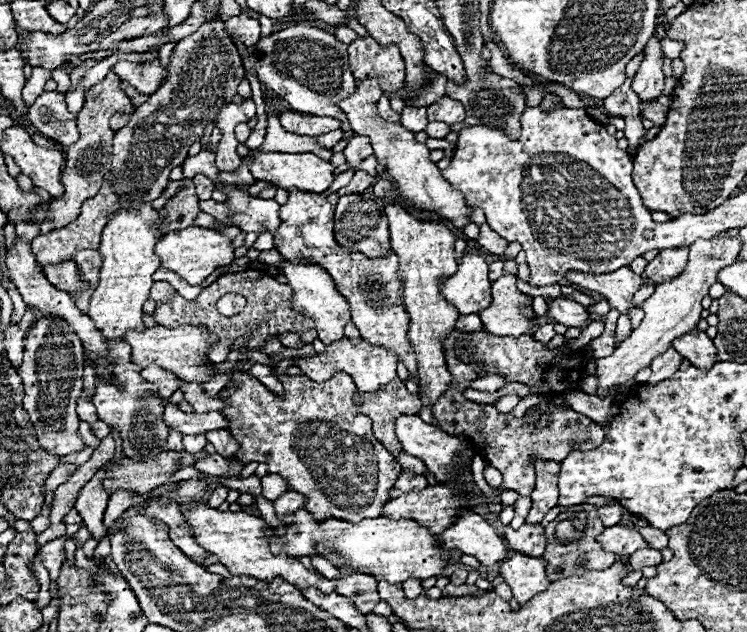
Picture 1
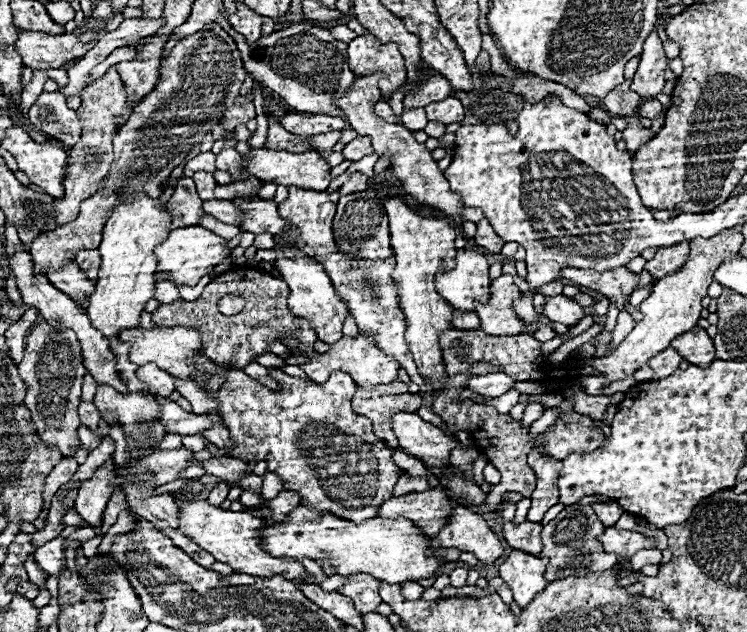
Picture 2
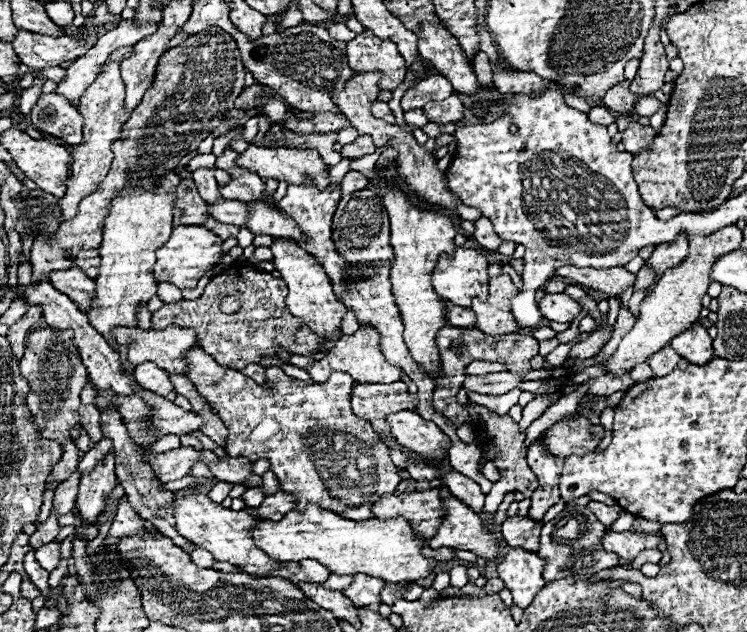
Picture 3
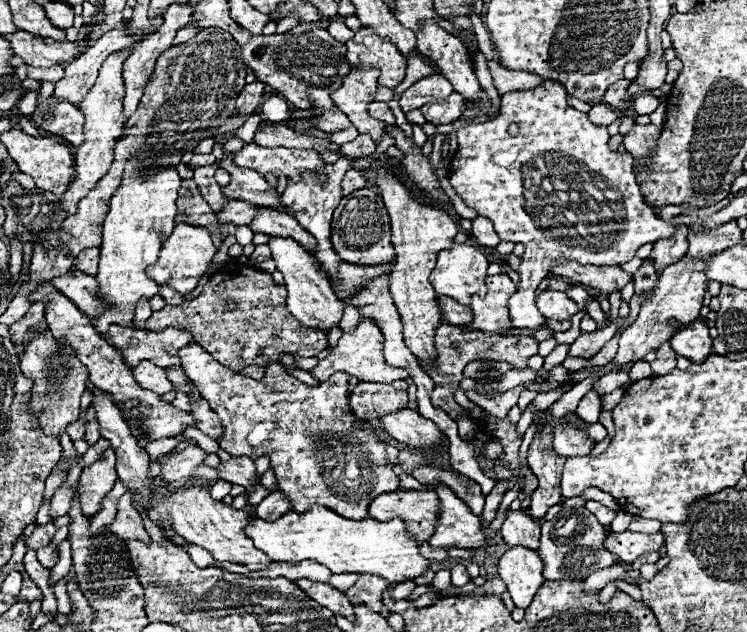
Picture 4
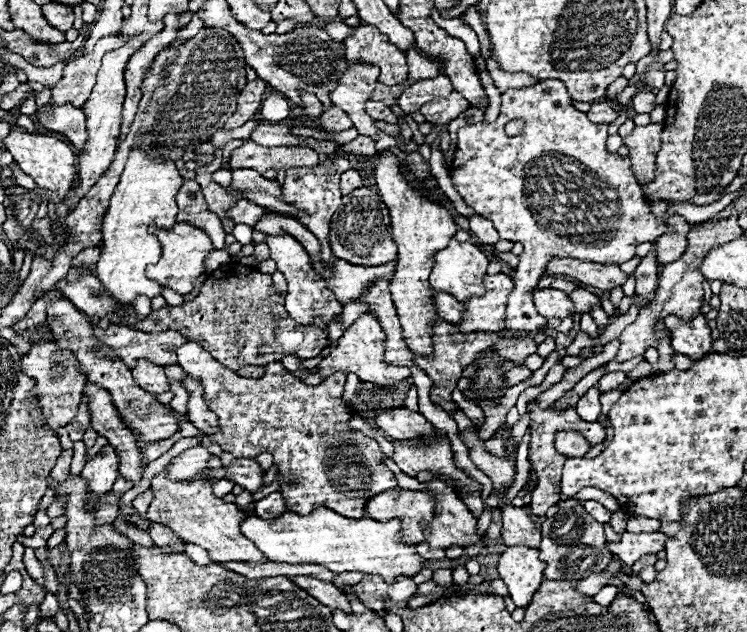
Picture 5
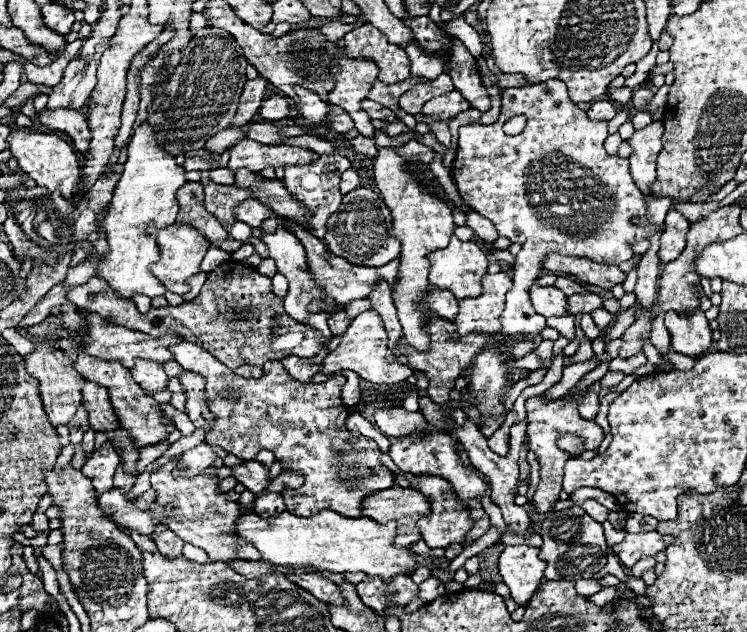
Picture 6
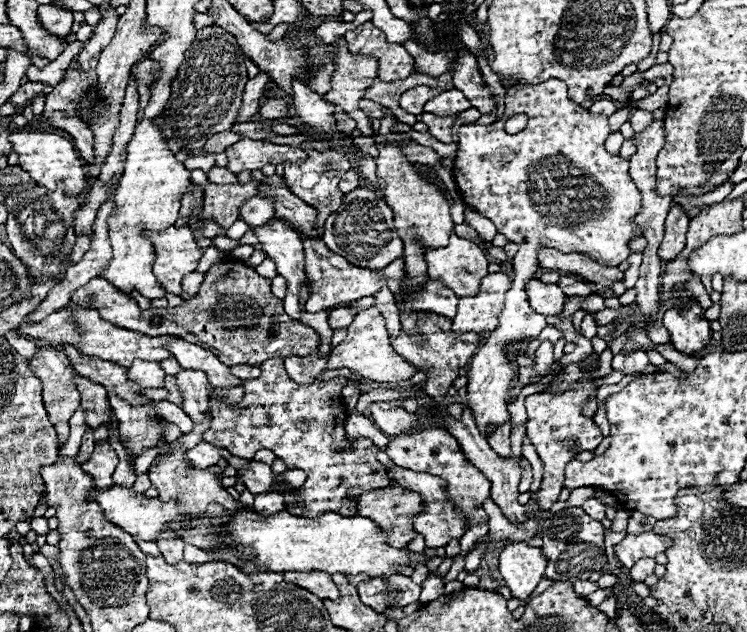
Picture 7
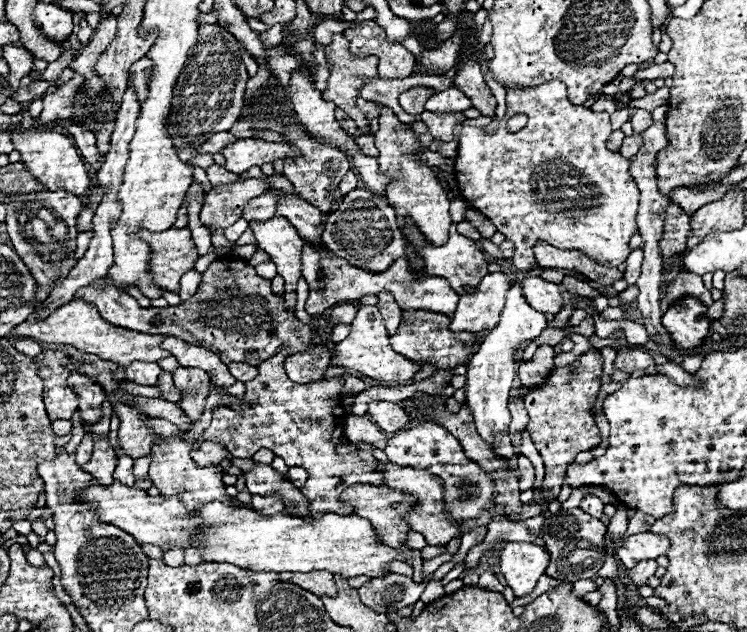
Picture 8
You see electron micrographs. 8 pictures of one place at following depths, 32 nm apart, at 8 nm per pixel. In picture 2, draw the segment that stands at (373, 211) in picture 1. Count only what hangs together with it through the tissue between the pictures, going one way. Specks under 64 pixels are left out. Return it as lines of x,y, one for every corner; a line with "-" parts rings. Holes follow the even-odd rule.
362,190
338,200
338,210
334,216
334,240
338,248
346,254
366,260
382,260
392,256
390,248
390,230
388,218
384,210
384,198
378,196
374,190

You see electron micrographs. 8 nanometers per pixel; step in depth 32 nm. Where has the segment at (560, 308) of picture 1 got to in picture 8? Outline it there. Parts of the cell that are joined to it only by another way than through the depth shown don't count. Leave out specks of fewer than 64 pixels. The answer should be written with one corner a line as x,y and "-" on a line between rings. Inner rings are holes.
526,276
520,280
526,302
544,314
556,314
562,308
562,296
556,284
542,280
540,276

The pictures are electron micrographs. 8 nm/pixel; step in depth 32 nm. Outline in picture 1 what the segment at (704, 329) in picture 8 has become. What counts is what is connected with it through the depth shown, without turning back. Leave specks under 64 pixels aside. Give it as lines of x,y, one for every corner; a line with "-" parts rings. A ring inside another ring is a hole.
692,330
672,342
672,348
680,352
682,358
686,358
690,364
694,364
700,370
708,370
716,362
716,348
712,338
708,338
702,330

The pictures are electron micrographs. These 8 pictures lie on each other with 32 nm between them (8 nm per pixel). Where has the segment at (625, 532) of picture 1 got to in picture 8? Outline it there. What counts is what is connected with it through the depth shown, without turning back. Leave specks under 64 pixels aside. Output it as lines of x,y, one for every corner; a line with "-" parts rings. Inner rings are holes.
640,532
630,536
622,548
616,550
618,560
624,564
624,568
634,568
640,560
658,558
670,550
670,540
662,534
652,532

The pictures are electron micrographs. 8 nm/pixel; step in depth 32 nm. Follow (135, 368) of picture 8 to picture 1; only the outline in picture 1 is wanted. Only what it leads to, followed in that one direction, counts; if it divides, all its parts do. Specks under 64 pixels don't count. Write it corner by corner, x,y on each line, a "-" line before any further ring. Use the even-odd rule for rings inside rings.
154,364
146,366
140,370
140,376
142,380
156,386
156,392
160,398
170,398
178,390
178,378
168,370
162,370
160,366
154,366

